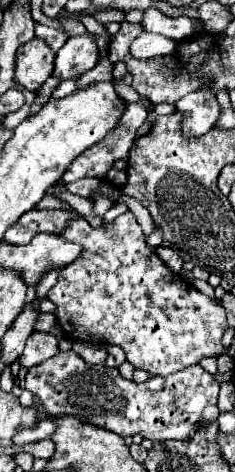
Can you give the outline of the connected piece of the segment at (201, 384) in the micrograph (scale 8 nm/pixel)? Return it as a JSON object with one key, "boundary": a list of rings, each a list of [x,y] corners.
{"boundary":[[[69,350],[55,354],[55,358],[39,366],[31,366],[25,388],[39,398],[49,414],[73,414],[83,422],[107,428],[123,438],[141,434],[151,442],[185,440],[197,432],[201,418],[215,420],[219,416],[219,382],[201,366],[189,366],[165,378],[153,376],[137,384],[125,380],[117,368],[107,368],[105,364],[89,366],[81,356]]]}

